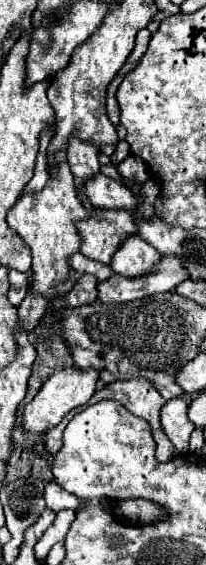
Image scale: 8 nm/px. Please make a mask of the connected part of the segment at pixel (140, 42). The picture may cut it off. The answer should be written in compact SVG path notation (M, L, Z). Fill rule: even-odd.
M142 28L142 32L138 32L138 40L136 40L136 46L134 46L134 52L130 52L130 60L126 60L124 66L130 66L130 68L136 68L138 60L142 58L142 54L146 52L148 48L148 42L150 42L150 32L146 28Z

